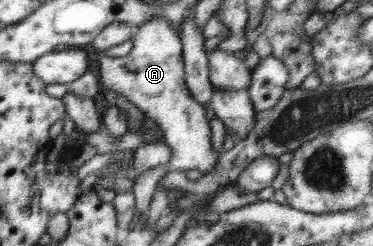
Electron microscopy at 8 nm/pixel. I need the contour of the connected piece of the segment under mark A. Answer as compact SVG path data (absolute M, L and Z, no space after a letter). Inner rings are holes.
M154 18L138 28L134 44L135 46L132 48L132 51L123 57L112 57L108 53L100 52L99 71L102 86L108 88L110 92L126 96L126 100L130 100L132 104L135 104L145 113L145 118L148 118L153 124L158 124L158 128L164 134L164 143L172 150L172 157L170 157L170 160L165 165L148 169L135 179L133 194L135 196L136 214L140 220L148 211L152 194L154 194L158 184L165 178L168 172L198 170L198 172L202 173L202 177L204 177L205 174L210 174L216 168L221 155L212 149L209 105L198 103L198 101L192 99L192 93L188 89L188 85L186 85L184 57L182 56L183 45L180 38L176 35L174 26L168 24L162 18Z

